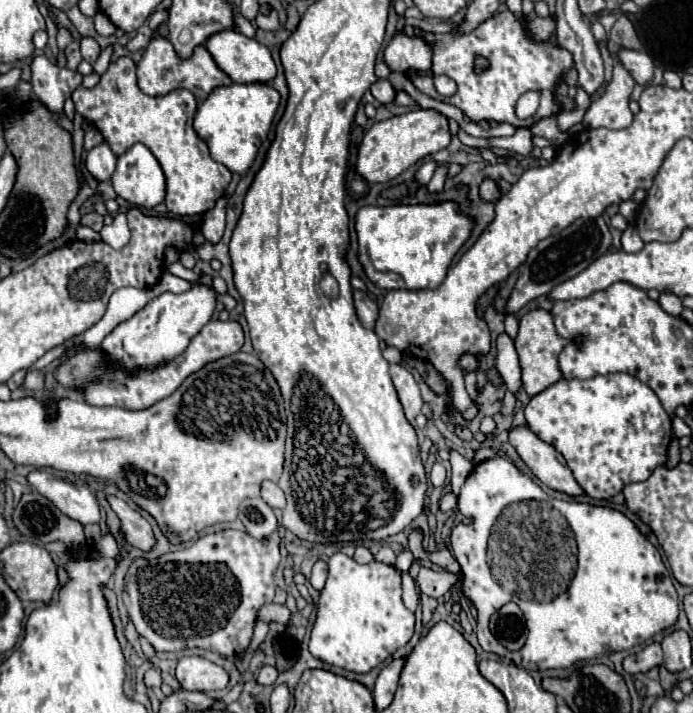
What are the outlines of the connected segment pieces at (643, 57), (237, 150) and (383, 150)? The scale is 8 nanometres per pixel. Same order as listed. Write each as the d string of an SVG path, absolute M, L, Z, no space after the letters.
M621 47L617 59L639 85L647 85L653 79L653 61L645 51L625 51Z
M231 83L229 87L217 87L211 91L211 95L199 105L193 119L193 127L199 139L207 143L209 153L215 161L223 163L229 171L243 175L249 171L261 141L267 137L277 107L279 107L279 93L269 83Z
M415 109L403 115L395 115L387 121L375 123L363 137L357 157L357 173L367 183L383 183L401 175L407 167L419 159L449 147L451 129L449 119L437 109Z

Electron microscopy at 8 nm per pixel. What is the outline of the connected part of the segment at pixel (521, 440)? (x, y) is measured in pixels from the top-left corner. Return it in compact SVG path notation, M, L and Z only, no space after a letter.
M527 425L513 427L509 431L509 443L543 485L567 495L583 495L583 489L573 479L563 455L533 435Z

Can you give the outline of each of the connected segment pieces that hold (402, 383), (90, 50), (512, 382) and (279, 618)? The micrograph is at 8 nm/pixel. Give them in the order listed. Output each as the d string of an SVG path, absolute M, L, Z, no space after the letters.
M397 363L391 365L391 379L393 379L393 385L397 389L399 401L405 409L405 417L413 423L421 411L421 405L423 405L419 385L413 379L413 375L403 365L397 365Z
M83 37L81 39L81 57L87 63L95 63L99 53L101 53L101 47L99 47L99 43L93 37Z
M501 333L495 345L497 345L497 365L495 367L505 379L507 389L515 393L521 387L521 367L519 367L513 339L507 333Z
M271 603L271 605L265 605L265 607L259 609L259 619L267 621L267 623L277 621L277 623L287 625L287 623L291 621L291 611L289 611L285 605L275 605L275 603Z

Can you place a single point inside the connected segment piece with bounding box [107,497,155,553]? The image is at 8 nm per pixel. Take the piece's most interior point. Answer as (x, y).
(137, 531)

